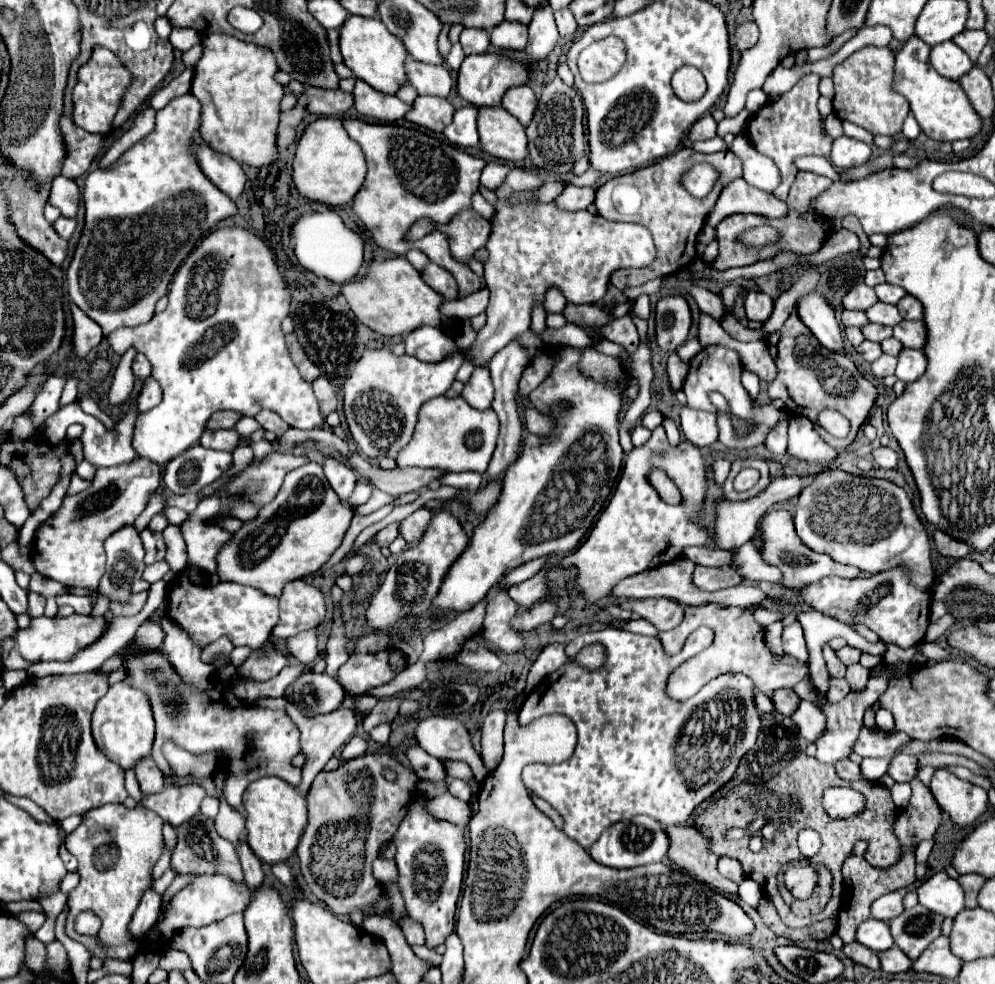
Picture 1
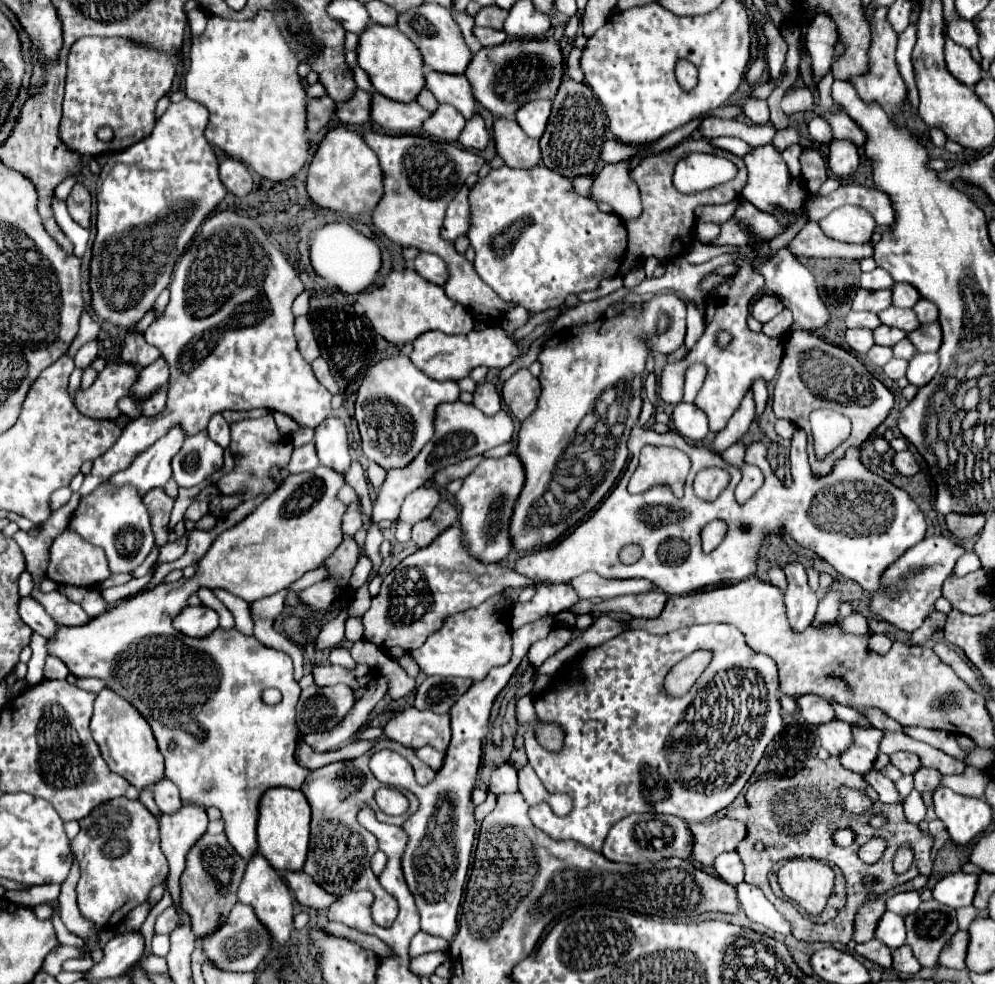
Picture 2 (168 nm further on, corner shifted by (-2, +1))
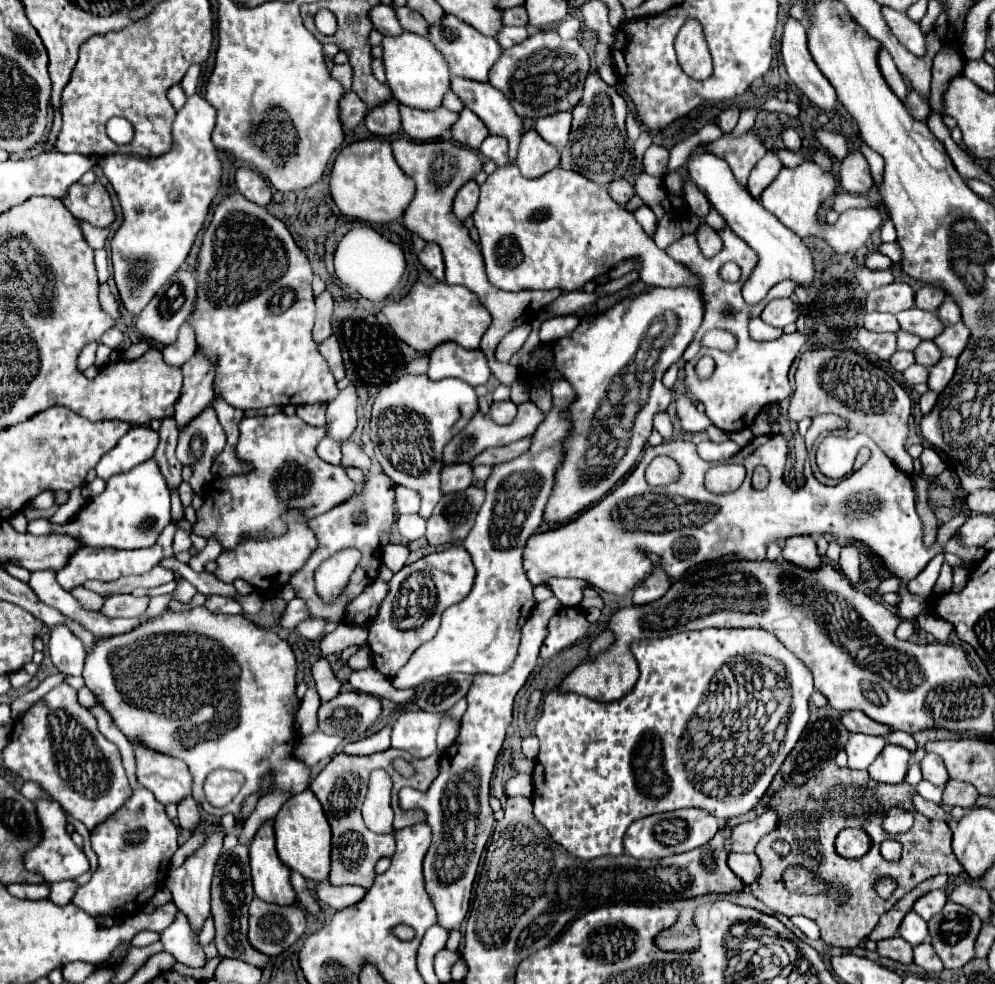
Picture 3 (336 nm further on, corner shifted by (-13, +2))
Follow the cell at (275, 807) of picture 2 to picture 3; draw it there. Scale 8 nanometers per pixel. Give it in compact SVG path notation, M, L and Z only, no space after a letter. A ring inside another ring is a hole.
M311 790L293 794L279 814L275 816L275 838L279 858L289 870L299 872L303 878L313 882L327 882L331 870L331 828L323 814L319 800Z

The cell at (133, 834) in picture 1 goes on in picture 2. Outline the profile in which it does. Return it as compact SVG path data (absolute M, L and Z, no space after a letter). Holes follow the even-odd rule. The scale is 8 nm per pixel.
M126 797L110 799L98 805L88 817L84 817L80 821L80 833L72 839L72 853L76 855L76 861L80 865L76 895L82 917L92 921L96 927L112 929L120 925L136 905L146 901L152 887L165 881L169 869L160 841L158 819L140 801L130 801Z

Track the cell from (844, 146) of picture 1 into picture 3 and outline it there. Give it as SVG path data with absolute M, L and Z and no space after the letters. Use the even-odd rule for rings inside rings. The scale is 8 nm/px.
M851 152L841 162L841 186L849 194L867 194L873 186L869 164L861 152Z

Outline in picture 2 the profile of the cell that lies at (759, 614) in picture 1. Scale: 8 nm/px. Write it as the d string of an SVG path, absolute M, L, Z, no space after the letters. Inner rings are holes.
M862 615L840 617L840 619L838 619L838 625L840 625L842 631L852 633L852 635L858 635L858 637L870 637L870 635L872 635L870 623L868 623L868 619L862 617Z

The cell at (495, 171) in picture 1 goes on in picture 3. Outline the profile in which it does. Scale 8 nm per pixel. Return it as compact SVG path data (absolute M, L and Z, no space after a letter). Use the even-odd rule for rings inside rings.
M459 76L451 78L451 90L463 100L469 110L485 120L485 126L491 134L509 140L509 158L513 162L525 130L523 118L513 110L507 96L503 96L503 92L491 84L473 84L473 80L461 80Z

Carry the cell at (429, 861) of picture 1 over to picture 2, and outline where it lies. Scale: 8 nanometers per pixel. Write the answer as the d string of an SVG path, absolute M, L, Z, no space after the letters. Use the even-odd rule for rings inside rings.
M544 617L542 621L534 621L530 625L524 625L522 629L512 631L512 659L502 665L490 669L484 681L478 681L472 685L472 689L462 695L452 709L452 741L444 757L442 769L436 773L434 781L422 786L414 779L414 771L410 763L394 753L394 751L378 751L370 759L370 769L374 777L384 785L398 785L418 797L420 807L418 811L408 817L408 821L402 825L402 829L408 835L408 845L402 855L402 871L404 879L408 883L408 889L416 901L418 913L420 913L420 929L442 937L446 941L452 941L456 935L458 923L458 907L464 891L464 881L468 875L468 863L470 863L470 851L474 845L474 833L476 833L476 821L474 821L474 805L470 803L470 791L476 783L476 773L480 767L480 753L482 753L482 739L488 733L488 717L492 709L492 701L502 691L502 687L512 677L514 669L520 665L522 657L528 653L530 645L534 641L546 639L550 629L554 625L552 617Z

